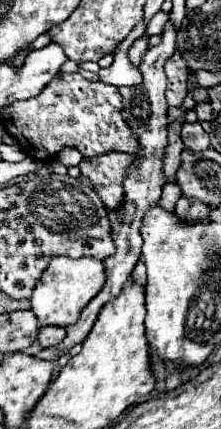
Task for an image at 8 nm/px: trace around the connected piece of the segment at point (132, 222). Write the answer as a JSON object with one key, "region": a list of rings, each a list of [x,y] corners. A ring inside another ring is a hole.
{"region":[[[166,23],[164,31],[162,31],[162,43],[152,47],[144,59],[142,59],[142,85],[140,87],[120,87],[120,95],[122,95],[122,117],[126,119],[126,123],[130,123],[130,129],[134,131],[140,147],[138,147],[138,163],[132,163],[132,167],[128,167],[126,177],[124,177],[124,201],[120,203],[118,209],[108,211],[110,217],[110,225],[112,225],[112,241],[116,245],[116,253],[104,261],[106,265],[106,285],[104,289],[86,305],[86,309],[82,311],[78,323],[70,325],[66,329],[66,339],[62,345],[58,347],[50,347],[50,349],[42,349],[38,351],[34,357],[38,359],[46,359],[46,361],[56,361],[64,351],[68,353],[74,345],[82,343],[86,339],[86,335],[90,333],[100,309],[104,303],[116,299],[116,295],[122,291],[124,283],[130,279],[134,265],[140,259],[140,247],[142,247],[142,235],[140,235],[140,225],[142,225],[142,217],[144,213],[154,207],[160,201],[162,195],[162,187],[166,185],[166,177],[164,177],[164,157],[166,157],[166,145],[168,145],[168,103],[166,103],[166,75],[164,75],[164,63],[170,57],[170,53],[174,53],[176,49],[176,31],[172,29],[170,23]]]}

